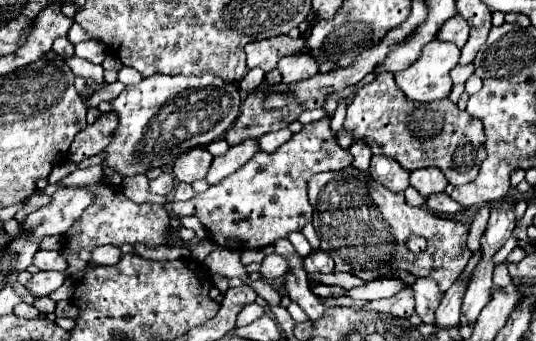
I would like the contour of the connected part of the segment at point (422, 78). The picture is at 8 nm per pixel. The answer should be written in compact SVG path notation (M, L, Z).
M435 38L409 68L395 74L395 80L409 100L431 102L447 98L453 86L449 72L457 66L459 54L455 44Z

